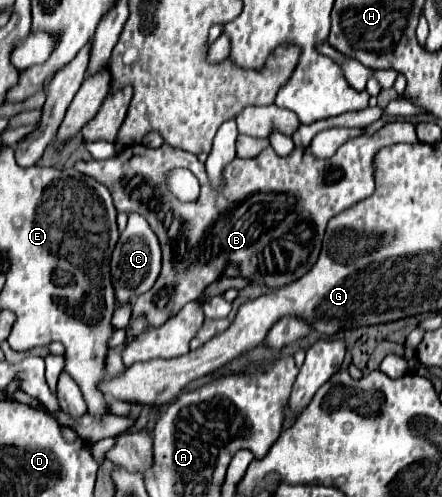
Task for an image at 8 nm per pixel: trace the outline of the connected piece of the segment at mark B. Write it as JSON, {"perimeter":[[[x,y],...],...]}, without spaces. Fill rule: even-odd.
{"perimeter":[[[392,122],[370,136],[350,138],[336,150],[336,154],[330,160],[318,160],[310,148],[294,148],[288,156],[280,158],[272,150],[272,146],[268,146],[256,158],[250,158],[250,160],[234,158],[224,168],[224,186],[218,192],[208,184],[208,174],[204,164],[194,154],[186,154],[184,150],[178,150],[170,144],[164,144],[158,150],[136,144],[136,146],[124,148],[124,152],[118,158],[114,156],[100,162],[98,160],[76,162],[76,170],[80,170],[84,176],[94,178],[96,182],[104,184],[110,190],[114,208],[118,212],[144,214],[144,218],[152,226],[162,246],[162,272],[156,284],[152,286],[152,290],[142,294],[142,298],[134,300],[132,318],[130,318],[130,324],[126,326],[124,344],[130,344],[146,328],[162,326],[168,318],[176,316],[184,308],[184,304],[198,302],[204,296],[206,286],[216,282],[228,264],[236,262],[242,268],[244,278],[248,278],[252,284],[262,284],[270,288],[282,288],[298,280],[300,276],[304,276],[318,260],[322,236],[324,236],[328,220],[334,218],[344,208],[350,208],[356,202],[368,198],[374,192],[372,158],[382,146],[396,144],[396,142],[416,142],[414,126],[408,122]],[[174,168],[188,168],[198,178],[200,196],[196,202],[182,204],[166,188],[166,176]]]}

